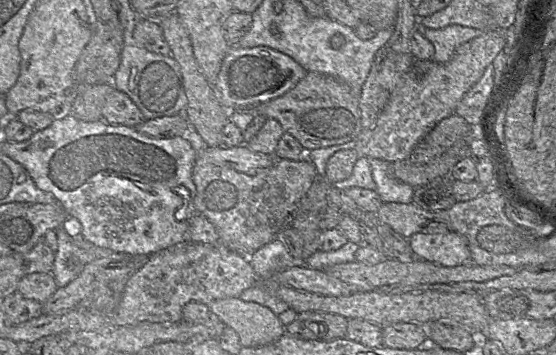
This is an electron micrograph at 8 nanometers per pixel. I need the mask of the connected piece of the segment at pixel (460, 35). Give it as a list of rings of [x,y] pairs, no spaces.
[[[453,24],[442,29],[430,29],[420,26],[418,29],[434,45],[434,61],[446,63],[452,59],[456,50],[466,42],[483,35],[485,32],[471,27]]]

